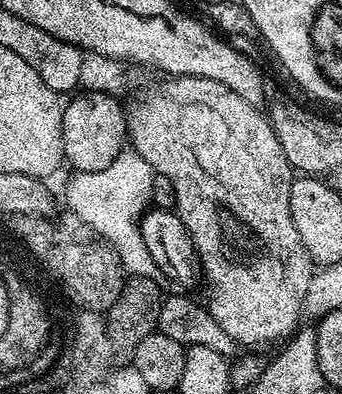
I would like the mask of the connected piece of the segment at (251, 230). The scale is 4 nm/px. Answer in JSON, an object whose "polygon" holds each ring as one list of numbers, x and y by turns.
{"polygon":[[187,75,187,91,183,95,183,101,181,101,181,93,175,95,173,85,163,91,171,91,171,93,169,95,163,93,163,95,155,97,151,105,143,105,135,111,125,111,127,139,132,150,137,151,139,157,143,157,143,161,147,161,147,165,151,165,156,174,171,177,171,181,175,185,176,214,181,216,183,225,192,235,200,270,209,278,209,283,213,286,213,304,208,304,208,314,221,326,222,333,230,335,237,343,259,343,263,339,277,339,281,334,284,336,294,326,292,323,296,321,297,315,299,319,303,297,307,295,307,285,315,274,315,264,310,259,307,249,295,229,295,221,291,221,289,194,295,172,287,161,287,153,283,153,283,145,279,145,279,137,273,132,273,125,268,118,258,108,243,101,243,97,239,97,239,93,227,89,227,85,223,85,219,81,200,79,198,75]]}

